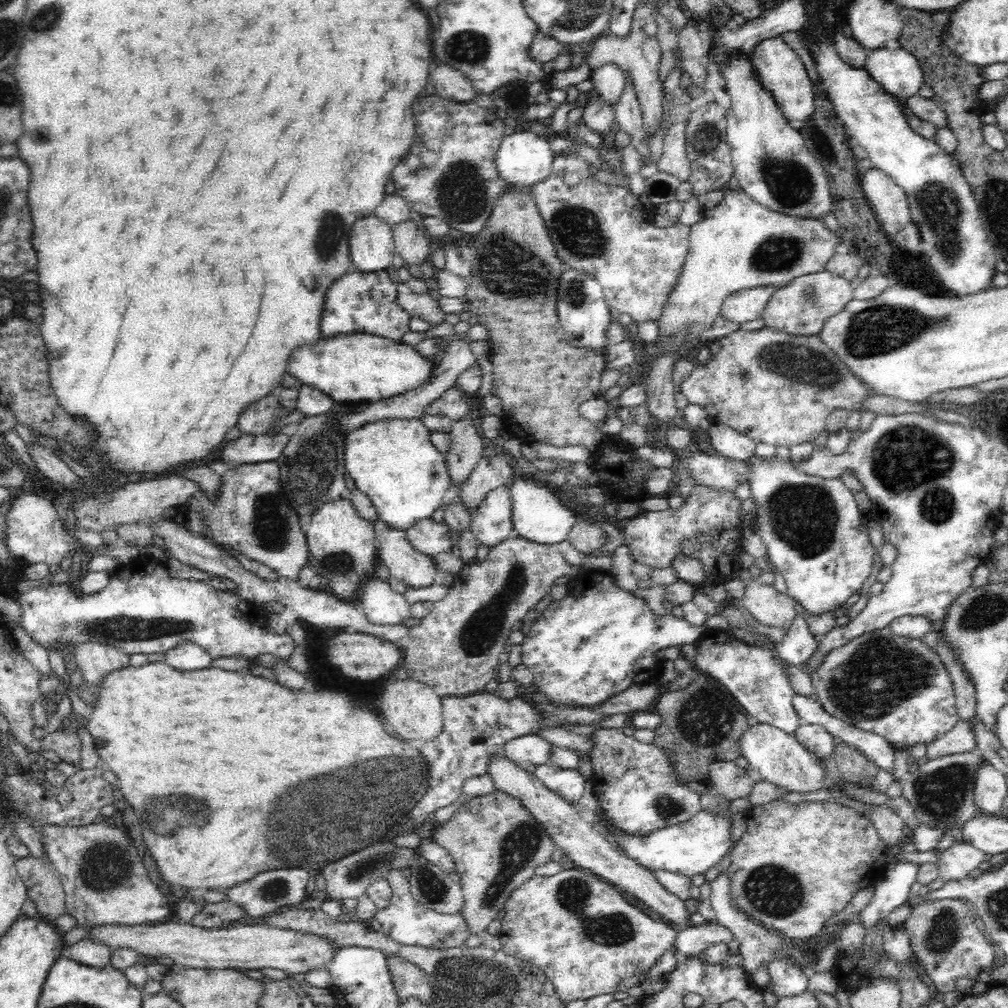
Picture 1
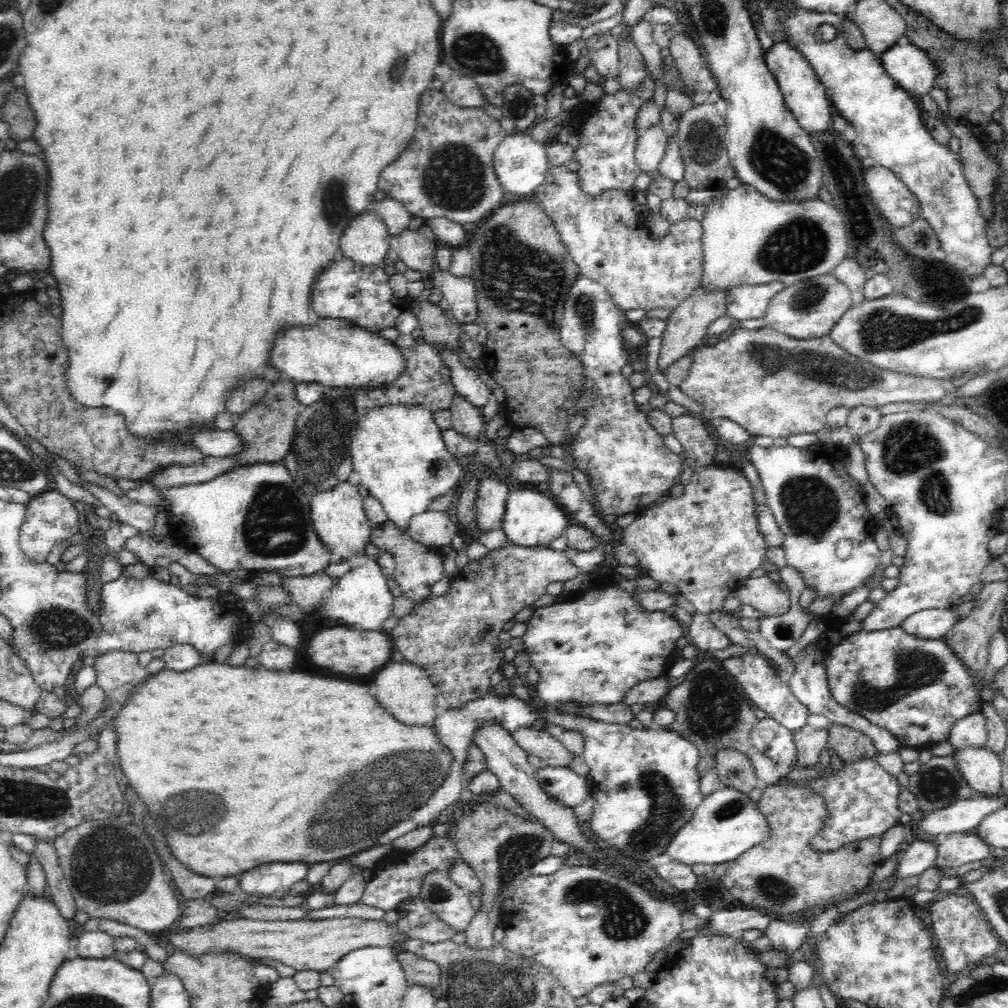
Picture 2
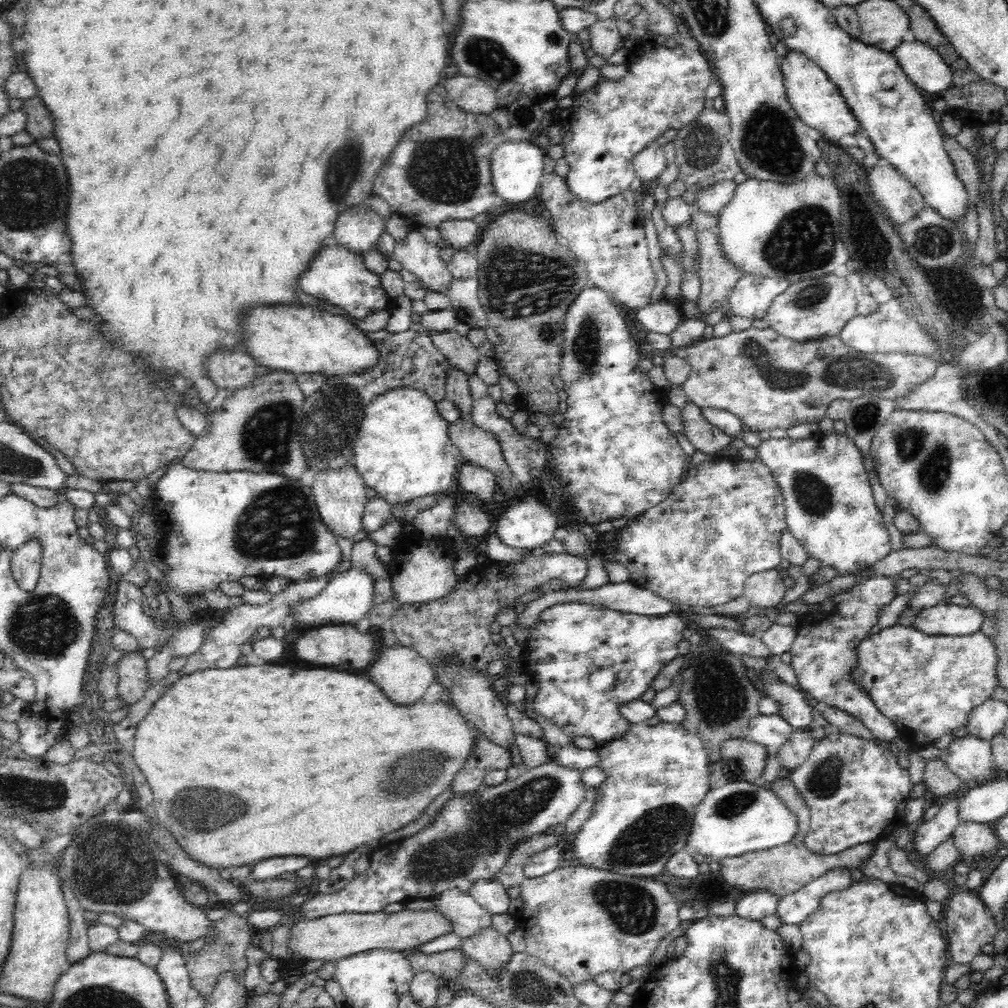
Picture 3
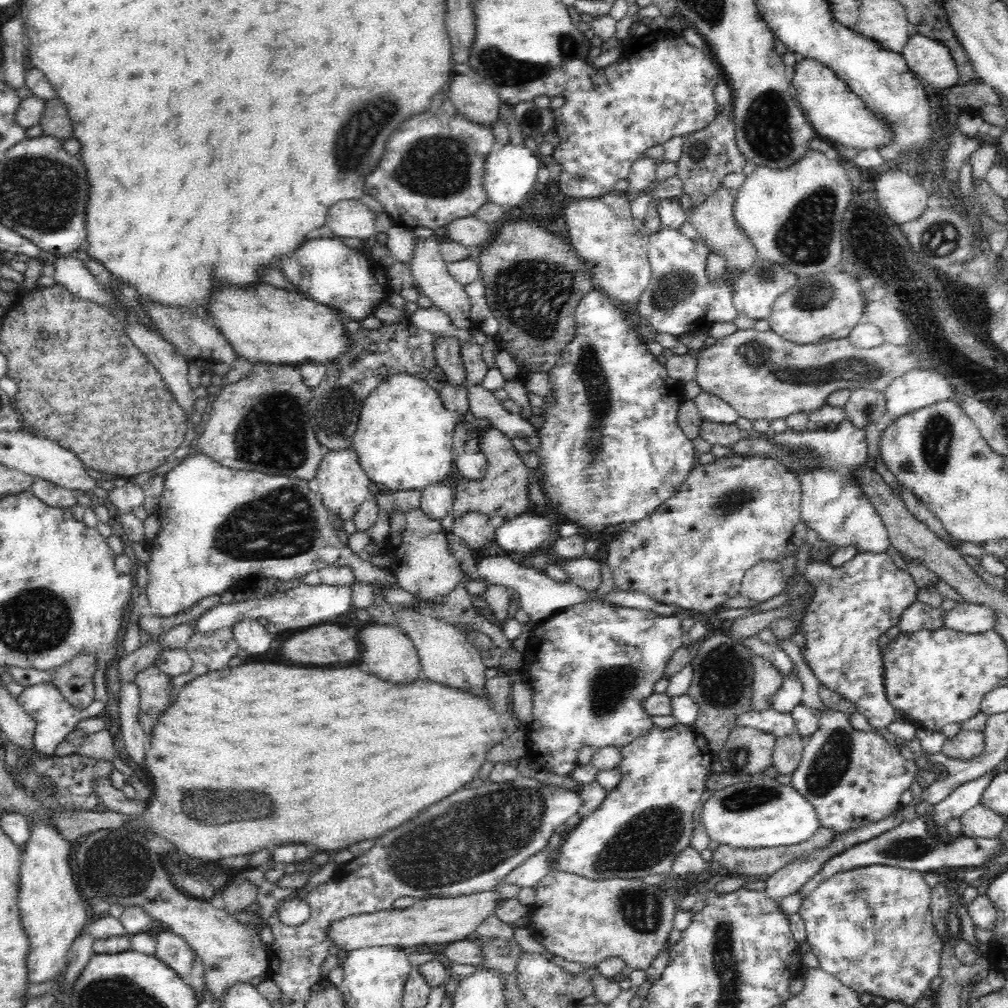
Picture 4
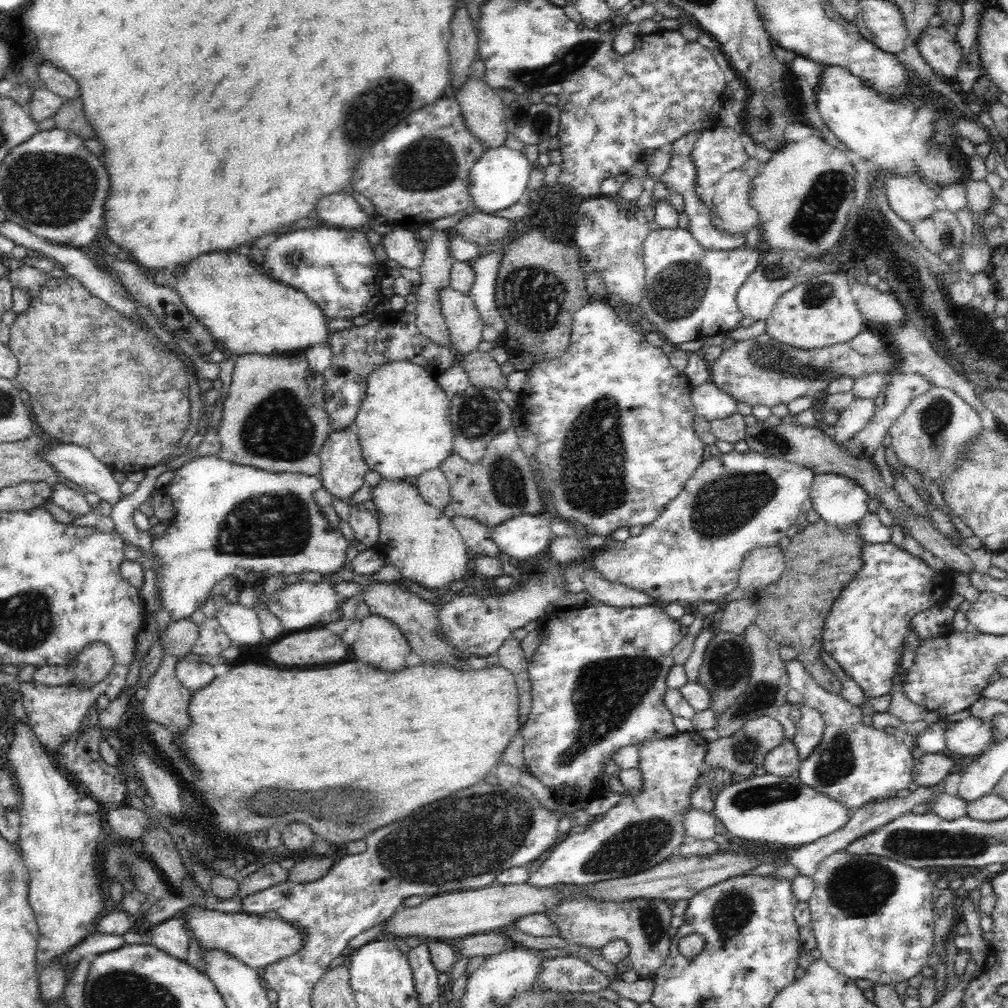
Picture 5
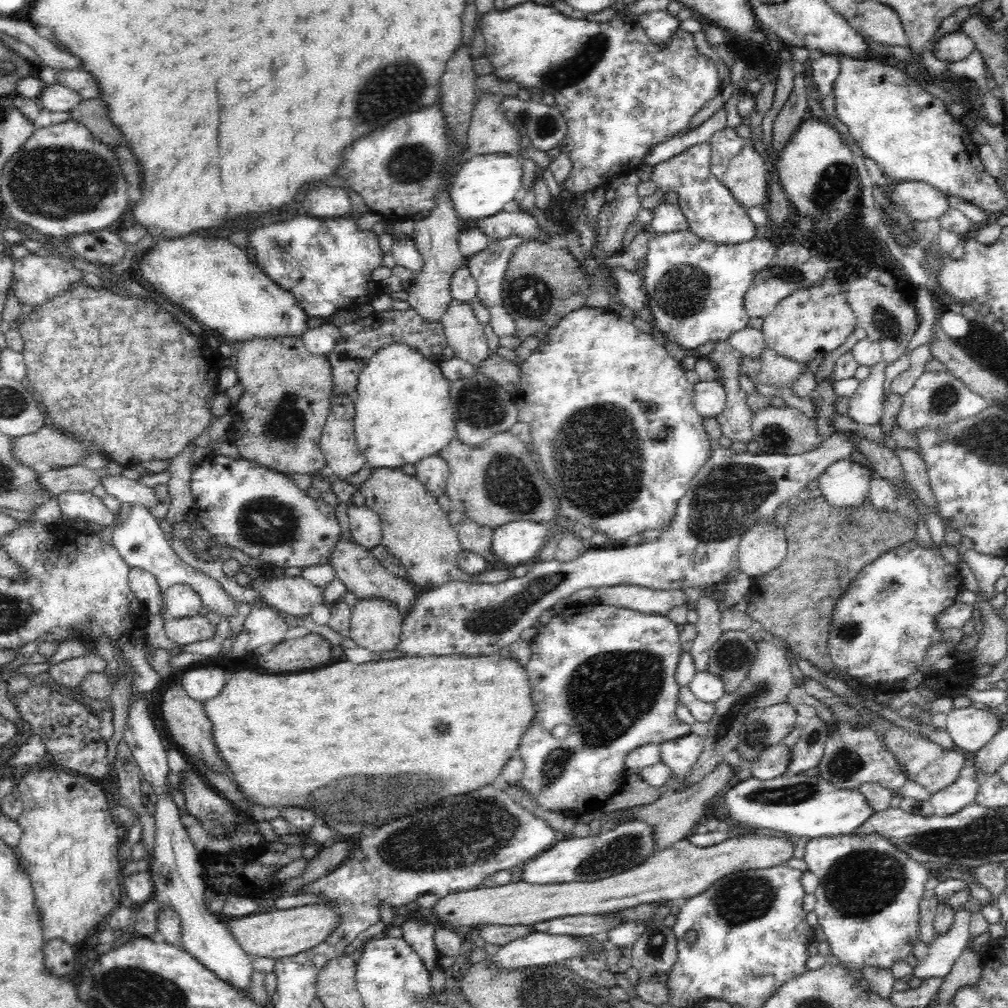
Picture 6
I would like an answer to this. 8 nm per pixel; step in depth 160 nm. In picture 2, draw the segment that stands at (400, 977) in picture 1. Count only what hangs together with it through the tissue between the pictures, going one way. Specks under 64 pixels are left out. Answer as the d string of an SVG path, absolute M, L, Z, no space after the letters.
M398 950L397 959L406 976L408 987L422 985L434 989L440 985L442 968L438 967L438 964L401 950Z

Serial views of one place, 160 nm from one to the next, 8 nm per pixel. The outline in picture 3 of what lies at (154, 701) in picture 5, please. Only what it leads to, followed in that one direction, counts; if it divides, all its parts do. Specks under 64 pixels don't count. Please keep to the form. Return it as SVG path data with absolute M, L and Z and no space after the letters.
M130 651L115 662L118 673L117 695L134 704L148 690L147 659L137 651Z

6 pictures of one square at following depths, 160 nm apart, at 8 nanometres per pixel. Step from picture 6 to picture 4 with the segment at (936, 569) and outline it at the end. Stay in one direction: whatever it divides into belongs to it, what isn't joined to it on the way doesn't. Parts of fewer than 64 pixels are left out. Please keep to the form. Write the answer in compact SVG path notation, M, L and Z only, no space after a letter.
M857 552L855 558L840 567L812 561L805 567L806 579L809 579L815 591L808 609L805 610L805 617L801 620L806 638L806 646L801 649L801 656L819 682L850 700L857 712L866 716L873 728L887 728L888 724L896 721L896 711L886 696L885 667L878 638L900 621L899 616L910 603L916 602L918 590L912 576L894 566L891 552Z

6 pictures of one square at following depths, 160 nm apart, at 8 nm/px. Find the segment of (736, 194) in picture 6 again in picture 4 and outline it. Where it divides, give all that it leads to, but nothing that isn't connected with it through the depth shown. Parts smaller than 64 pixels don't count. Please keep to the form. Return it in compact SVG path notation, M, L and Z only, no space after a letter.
M720 186L702 204L690 209L688 221L700 234L699 239L703 239L710 250L726 259L724 270L733 270L734 274L740 274L740 272L746 272L758 256L750 239L736 225L738 221L734 219L733 213L734 196L736 192L731 194L727 188Z

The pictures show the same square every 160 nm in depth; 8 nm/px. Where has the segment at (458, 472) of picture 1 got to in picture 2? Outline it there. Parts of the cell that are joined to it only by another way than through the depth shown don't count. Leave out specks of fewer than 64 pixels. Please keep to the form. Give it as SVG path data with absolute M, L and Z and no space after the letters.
M456 392L452 406L452 429L468 439L478 439L486 430L486 421L482 417L481 408L474 406Z

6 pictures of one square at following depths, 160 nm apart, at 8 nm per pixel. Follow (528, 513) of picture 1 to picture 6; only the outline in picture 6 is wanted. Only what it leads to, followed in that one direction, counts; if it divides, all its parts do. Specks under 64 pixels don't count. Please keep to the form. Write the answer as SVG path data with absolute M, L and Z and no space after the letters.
M519 520L496 527L491 545L498 561L512 569L536 561L546 542L548 530L544 522Z

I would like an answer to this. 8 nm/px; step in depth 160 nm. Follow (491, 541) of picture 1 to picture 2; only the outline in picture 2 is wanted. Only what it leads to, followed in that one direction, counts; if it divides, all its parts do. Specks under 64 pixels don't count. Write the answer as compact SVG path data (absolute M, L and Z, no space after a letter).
M480 480L475 505L475 520L478 530L490 532L502 528L502 518L506 512L507 499L510 493L508 482L498 480Z

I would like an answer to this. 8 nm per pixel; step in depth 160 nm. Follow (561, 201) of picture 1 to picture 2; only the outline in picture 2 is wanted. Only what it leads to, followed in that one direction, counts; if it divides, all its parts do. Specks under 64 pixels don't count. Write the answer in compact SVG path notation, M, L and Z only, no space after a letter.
M549 165L546 182L538 186L532 195L556 227L570 258L578 265L580 275L604 285L614 304L623 312L636 308L647 311L652 308L668 308L673 311L699 286L703 261L702 222L682 220L671 225L666 236L656 240L650 235L644 220L634 211L629 191L606 191L597 197L586 196L578 182L578 173L570 171L566 165Z

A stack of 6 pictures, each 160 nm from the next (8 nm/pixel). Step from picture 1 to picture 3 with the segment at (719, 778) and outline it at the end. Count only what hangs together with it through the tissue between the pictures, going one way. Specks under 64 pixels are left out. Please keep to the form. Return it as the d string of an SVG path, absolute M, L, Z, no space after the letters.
M728 738L721 744L719 766L728 781L760 782L768 749L744 738Z

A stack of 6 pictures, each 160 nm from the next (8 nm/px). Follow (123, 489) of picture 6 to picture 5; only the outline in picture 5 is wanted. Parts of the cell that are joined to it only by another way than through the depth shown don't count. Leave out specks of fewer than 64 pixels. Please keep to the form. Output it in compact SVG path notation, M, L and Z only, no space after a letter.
M56 443L54 446L50 446L48 450L42 452L42 459L49 462L58 474L61 474L64 478L76 483L86 490L86 492L98 494L100 500L104 500L104 502L109 502L113 505L124 496L120 494L121 484L116 482L112 475L113 469L106 466L102 461L94 457L94 454L90 450L82 446Z

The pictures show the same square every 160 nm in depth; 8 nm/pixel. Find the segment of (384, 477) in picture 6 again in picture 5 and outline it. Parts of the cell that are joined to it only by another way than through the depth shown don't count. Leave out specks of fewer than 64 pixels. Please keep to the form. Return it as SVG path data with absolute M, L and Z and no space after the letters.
M382 479L371 490L379 518L377 542L386 548L383 553L388 556L388 564L394 566L403 578L429 589L441 589L466 578L472 555L453 520L444 515L443 509L426 503L417 486L404 479Z

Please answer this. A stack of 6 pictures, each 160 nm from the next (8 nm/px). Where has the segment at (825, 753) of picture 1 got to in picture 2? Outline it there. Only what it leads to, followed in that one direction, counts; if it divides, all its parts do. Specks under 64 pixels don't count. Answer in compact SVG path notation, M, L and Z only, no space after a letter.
M806 723L802 728L793 731L793 737L796 745L796 768L818 764L820 752L827 747L827 728L813 728Z

